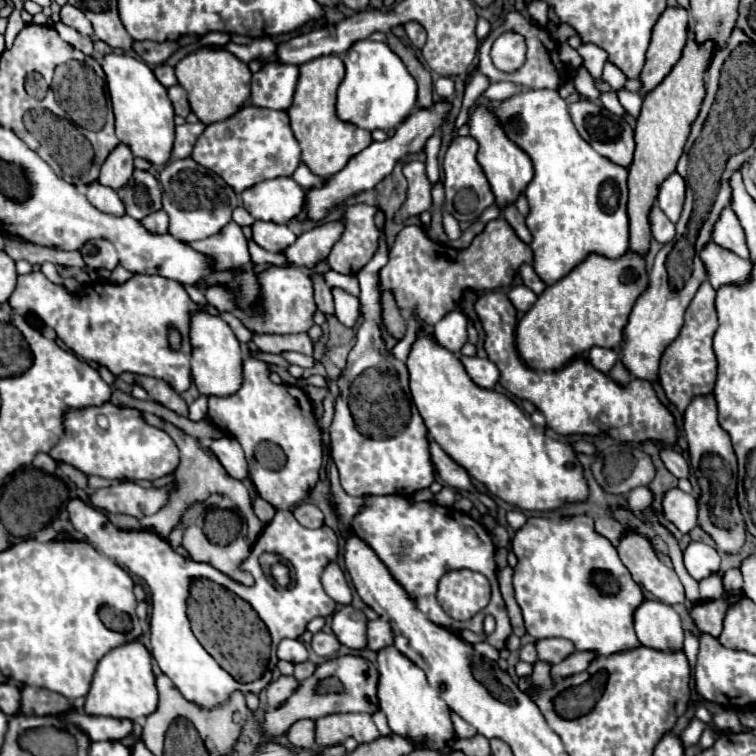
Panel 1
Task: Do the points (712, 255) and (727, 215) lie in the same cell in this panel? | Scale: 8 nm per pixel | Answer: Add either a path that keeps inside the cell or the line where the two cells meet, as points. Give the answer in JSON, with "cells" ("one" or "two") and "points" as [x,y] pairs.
{"cells":"two","points":[[711,242],[724,247],[728,251],[732,251],[732,253],[742,257],[742,259],[750,260]]}

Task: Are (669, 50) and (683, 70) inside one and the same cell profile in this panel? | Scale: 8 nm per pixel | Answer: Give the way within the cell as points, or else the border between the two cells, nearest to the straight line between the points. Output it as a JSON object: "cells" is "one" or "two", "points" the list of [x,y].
{"cells":"two","points":[[643,96],[648,91],[653,91],[654,87],[660,85],[666,78],[666,75],[670,73],[672,67],[680,60],[691,33]]}

